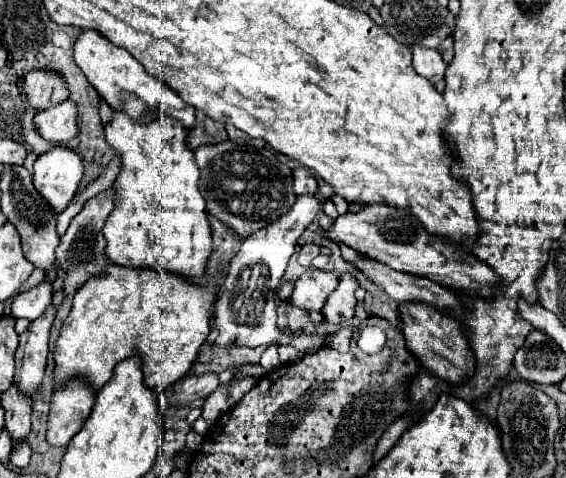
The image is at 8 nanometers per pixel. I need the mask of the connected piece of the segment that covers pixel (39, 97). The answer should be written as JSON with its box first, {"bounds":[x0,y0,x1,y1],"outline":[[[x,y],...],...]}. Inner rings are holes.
{"bounds":[22,70,70,110],"outline":[[[32,70],[24,76],[22,84],[30,104],[36,110],[46,110],[70,96],[68,82],[56,70]]]}

